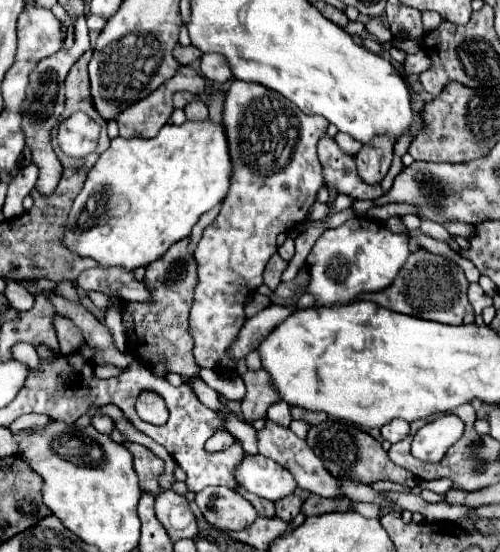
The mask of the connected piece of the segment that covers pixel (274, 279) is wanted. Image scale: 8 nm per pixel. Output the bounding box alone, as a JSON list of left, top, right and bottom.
[263,253,287,291]

